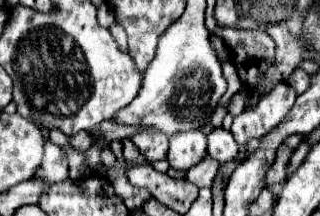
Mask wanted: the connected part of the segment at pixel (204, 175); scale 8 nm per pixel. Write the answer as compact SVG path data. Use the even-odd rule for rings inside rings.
M205 157L199 165L195 165L187 171L187 181L195 183L197 187L211 187L213 177L217 173L217 167L219 167L219 161Z

